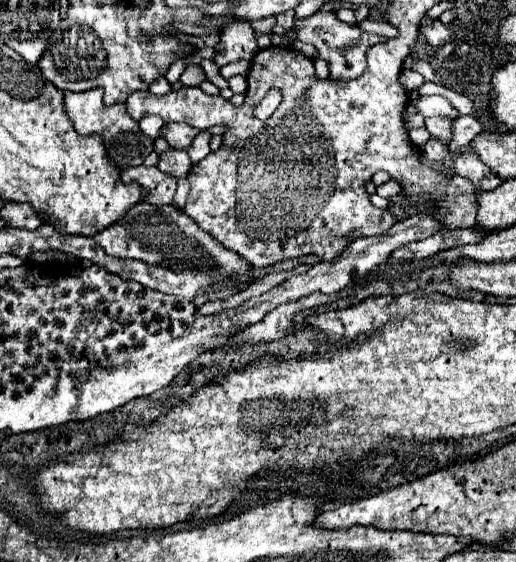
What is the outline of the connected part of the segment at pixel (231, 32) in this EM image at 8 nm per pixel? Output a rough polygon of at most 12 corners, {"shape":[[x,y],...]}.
{"shape":[[247,20],[219,30],[213,62],[221,68],[259,52]]}

